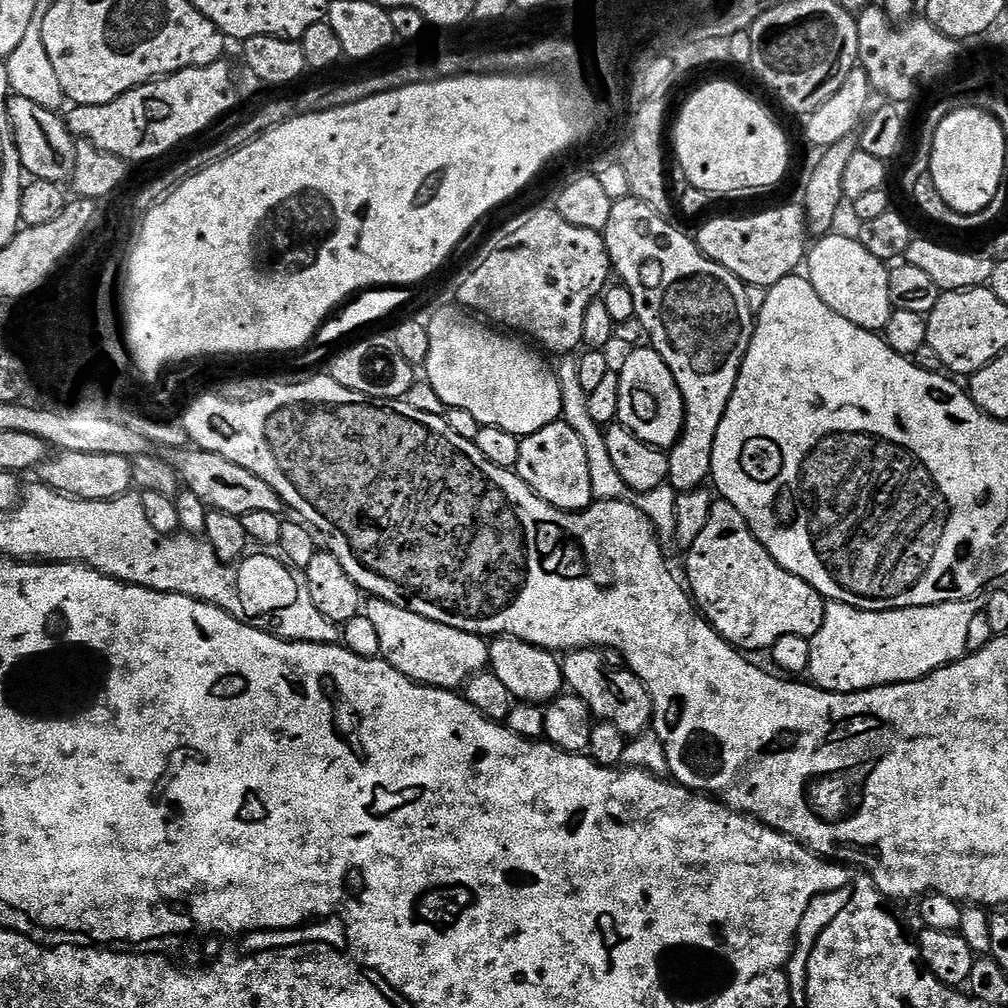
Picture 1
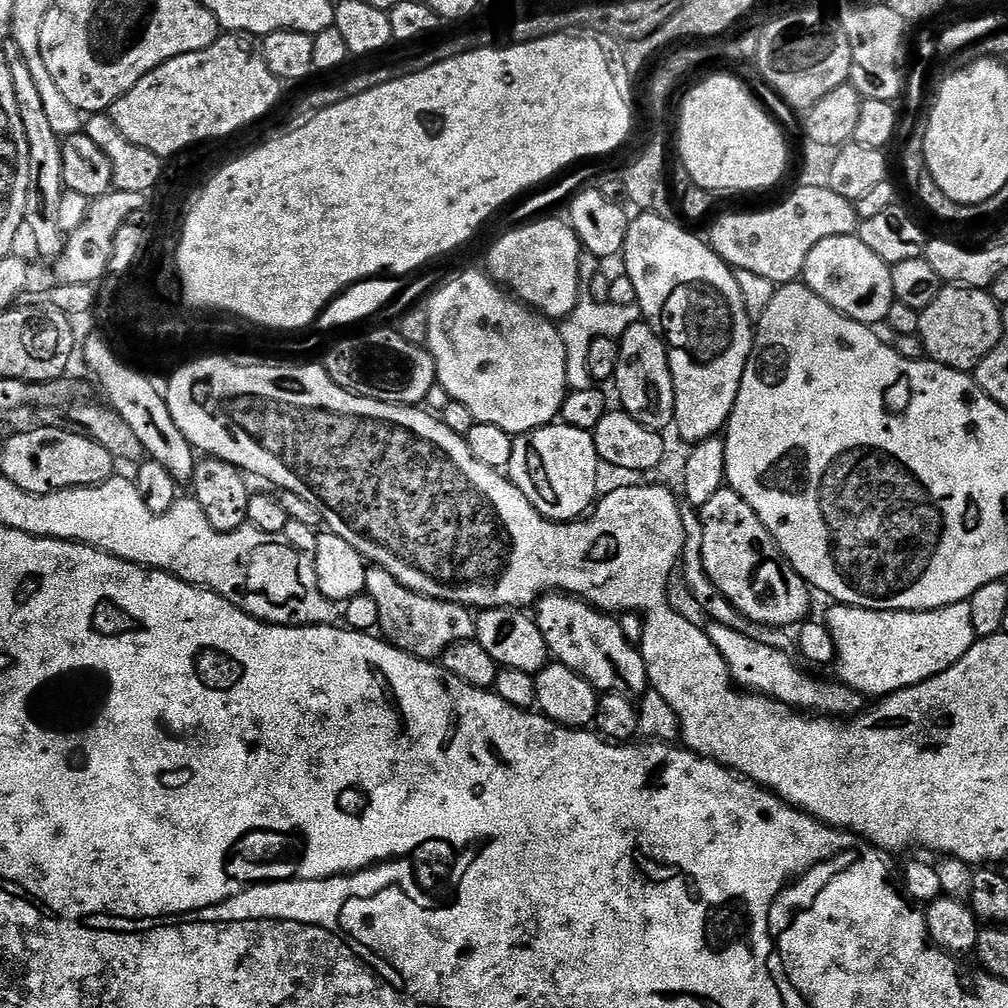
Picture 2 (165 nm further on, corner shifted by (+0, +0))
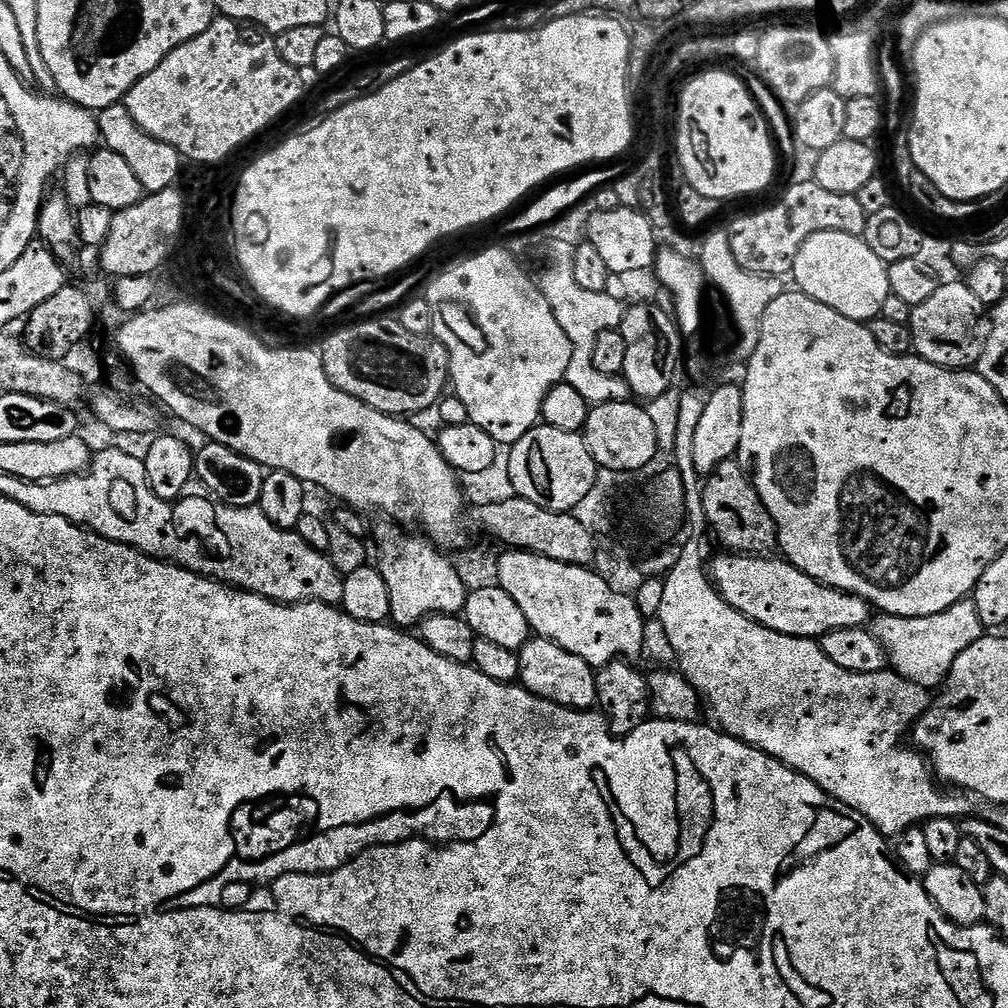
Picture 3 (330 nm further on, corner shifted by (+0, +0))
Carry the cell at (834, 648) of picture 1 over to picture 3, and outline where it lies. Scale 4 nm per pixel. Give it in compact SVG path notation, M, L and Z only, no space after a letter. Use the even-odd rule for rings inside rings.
M970 598L958 601L944 612L930 614L929 616L889 616L885 615L874 627L874 635L884 647L887 657L890 659L891 667L902 678L914 682L918 686L929 690L936 690L948 679L948 672L954 666L958 654L962 650L970 650L974 642L978 642L986 634L984 623L978 618L976 604Z

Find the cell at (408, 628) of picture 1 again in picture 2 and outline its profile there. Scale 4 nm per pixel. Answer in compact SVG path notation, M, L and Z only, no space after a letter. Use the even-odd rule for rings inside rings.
M372 566L366 576L365 593L378 602L379 631L383 639L396 648L418 657L419 660L435 661L444 651L459 640L471 640L476 635L473 613L460 604L420 596L414 590L399 584L386 570Z

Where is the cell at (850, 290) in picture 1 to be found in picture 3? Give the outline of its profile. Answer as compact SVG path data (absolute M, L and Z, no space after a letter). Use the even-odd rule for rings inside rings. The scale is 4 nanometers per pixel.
M819 232L806 238L802 250L798 250L798 258L794 258L790 276L796 279L801 293L821 300L857 322L877 319L886 298L892 295L888 265L881 262L878 254L874 254L861 237L845 232Z

